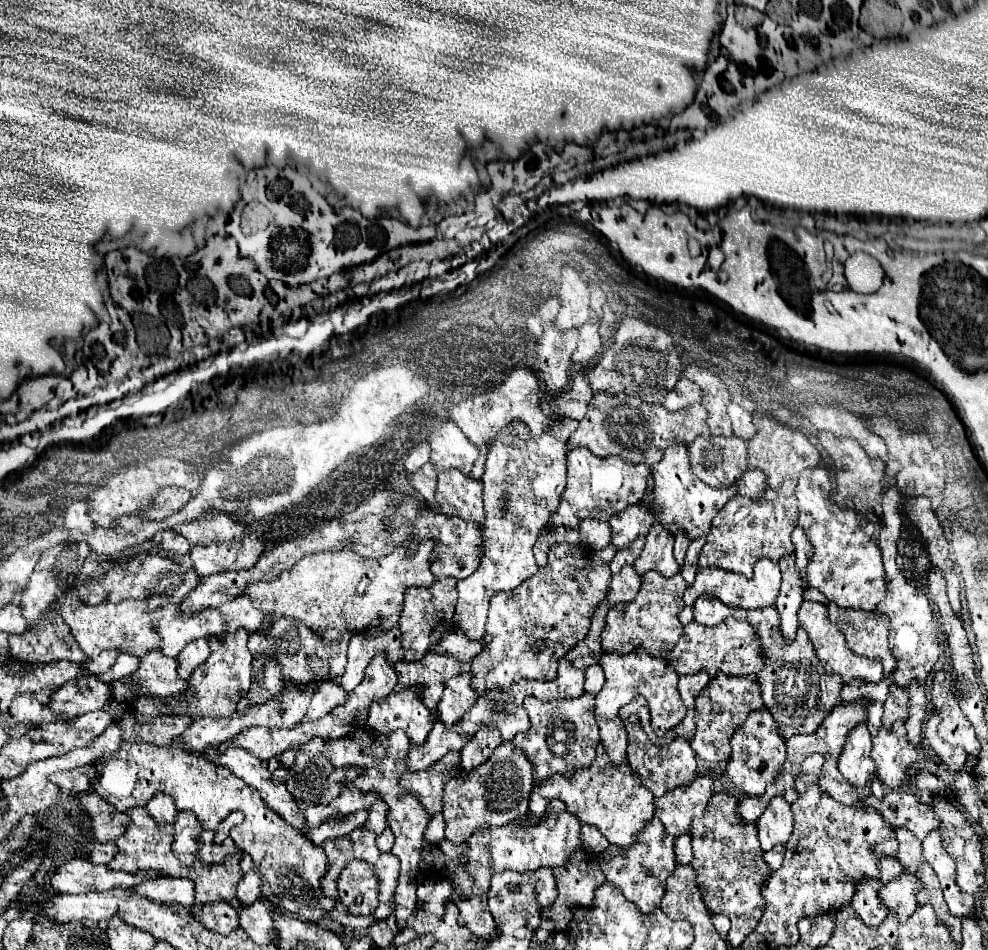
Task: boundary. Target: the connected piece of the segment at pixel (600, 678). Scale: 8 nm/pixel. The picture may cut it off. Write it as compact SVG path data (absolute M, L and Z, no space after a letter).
M590 665L586 669L586 691L592 695L598 695L600 687L604 685L604 673L600 665Z

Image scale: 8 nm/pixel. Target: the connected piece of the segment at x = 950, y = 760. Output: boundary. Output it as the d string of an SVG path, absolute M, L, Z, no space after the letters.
M932 713L932 717L926 723L926 739L932 747L932 751L942 759L942 763L946 763L950 769L962 771L964 761L966 761L966 751L962 747L952 747L948 743L944 743L938 735L938 723L940 723L940 715Z

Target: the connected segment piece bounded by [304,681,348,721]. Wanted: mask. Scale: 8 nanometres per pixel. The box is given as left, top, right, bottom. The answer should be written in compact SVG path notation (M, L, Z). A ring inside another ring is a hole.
M332 681L320 683L318 691L316 691L314 697L312 697L312 703L310 703L310 709L308 709L306 717L304 717L304 721L316 721L316 719L324 717L324 715L330 713L336 705L340 705L346 697L348 697L348 693L346 693L340 685L336 685L336 683L332 683Z

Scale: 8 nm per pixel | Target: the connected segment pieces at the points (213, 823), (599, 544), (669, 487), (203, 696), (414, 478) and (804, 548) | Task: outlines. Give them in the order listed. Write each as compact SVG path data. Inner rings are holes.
M122 743L120 751L98 759L94 769L98 771L98 777L92 783L94 791L110 801L120 813L126 813L134 805L146 807L158 791L168 793L182 811L190 809L208 831L216 831L218 823L228 817L230 811L242 811L244 825L236 833L230 833L232 841L252 857L256 871L262 875L262 881L270 885L282 907L308 923L318 923L334 911L336 901L322 893L324 867L328 867L324 849L312 845L312 841L298 835L298 831L292 831L282 817L264 805L260 793L252 787L244 787L244 781L232 775L228 767L214 765L202 755L187 753L174 745L158 747L148 743Z
M584 519L580 527L568 529L568 527L554 527L552 531L546 531L554 541L564 541L572 545L582 545L582 547L592 547L592 549L604 549L610 545L612 529L604 521L596 519Z
M670 445L666 449L662 461L652 465L652 477L654 477L654 513L656 513L656 521L664 523L664 527L668 527L668 531L672 531L672 535L676 535L678 531L684 529L690 539L698 539L698 537L708 535L712 526L712 517L716 515L716 511L720 511L720 507L732 495L738 493L754 498L759 496L767 487L766 475L756 469L746 471L734 487L716 489L716 487L710 487L710 485L702 483L692 473L690 455L688 455L686 445Z
M234 631L234 633L220 633L214 637L208 637L210 643L210 657L194 669L194 673L188 679L186 691L180 695L168 697L164 703L162 699L150 699L152 707L164 707L164 709L184 709L192 717L228 717L236 711L236 703L246 695L246 691L252 685L252 653L248 651L248 637L250 631ZM192 691L192 695L188 695Z
M426 463L420 467L420 471L414 474L408 473L407 477L414 485L414 489L432 505L434 491L436 491L436 469L430 463Z
M796 527L794 533L792 533L792 543L794 543L794 555L796 555L796 567L800 571L800 577L802 577L802 587L808 589L808 579L806 579L806 567L810 563L810 557L812 557L812 543L810 539L806 537L806 533Z

